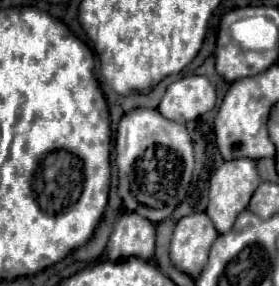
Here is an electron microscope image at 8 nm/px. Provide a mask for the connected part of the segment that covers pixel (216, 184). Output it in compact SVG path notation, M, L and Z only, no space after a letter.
M241 157L241 159L233 159L233 161L225 161L211 177L209 181L209 205L207 205L207 215L211 217L215 229L219 233L229 233L237 215L247 207L253 191L259 187L261 179L259 173L255 169L255 161Z

